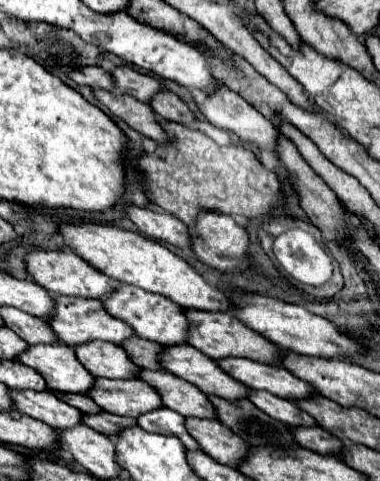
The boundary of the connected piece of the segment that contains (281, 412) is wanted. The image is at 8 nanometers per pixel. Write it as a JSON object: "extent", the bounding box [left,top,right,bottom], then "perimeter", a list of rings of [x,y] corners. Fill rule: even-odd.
{"extent":[249,391,315,427],"perimeter":[[[249,391],[249,401],[253,401],[261,411],[265,411],[269,417],[289,425],[289,427],[315,427],[315,419],[301,411],[293,401],[281,399],[277,395],[271,395],[267,391]]]}

